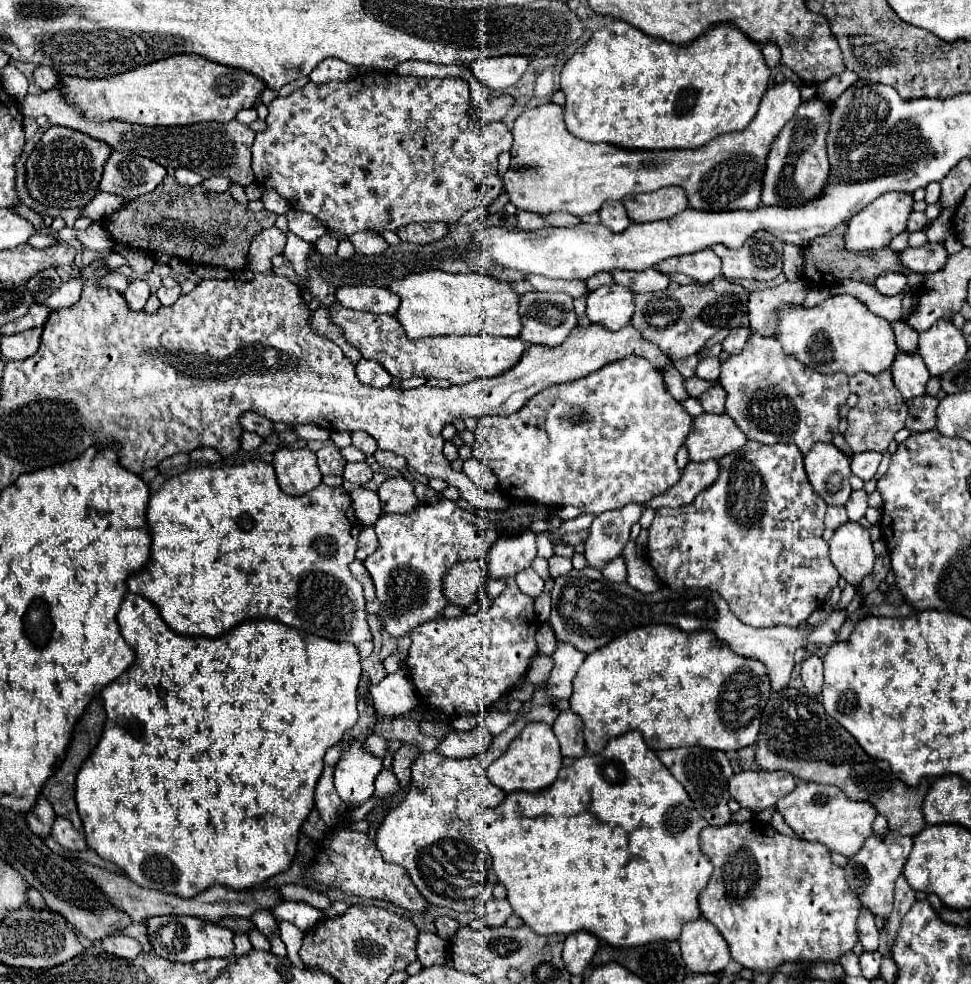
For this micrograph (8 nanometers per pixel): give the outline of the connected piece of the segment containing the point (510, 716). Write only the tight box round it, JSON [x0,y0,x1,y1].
[482,711,516,735]

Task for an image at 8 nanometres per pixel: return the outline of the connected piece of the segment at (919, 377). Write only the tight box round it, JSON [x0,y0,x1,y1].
[892,351,930,401]

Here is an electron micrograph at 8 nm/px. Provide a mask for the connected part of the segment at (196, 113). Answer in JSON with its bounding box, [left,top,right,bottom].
[60,55,266,127]

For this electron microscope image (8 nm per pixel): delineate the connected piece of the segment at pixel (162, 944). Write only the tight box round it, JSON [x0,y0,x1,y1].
[144,915,234,963]

